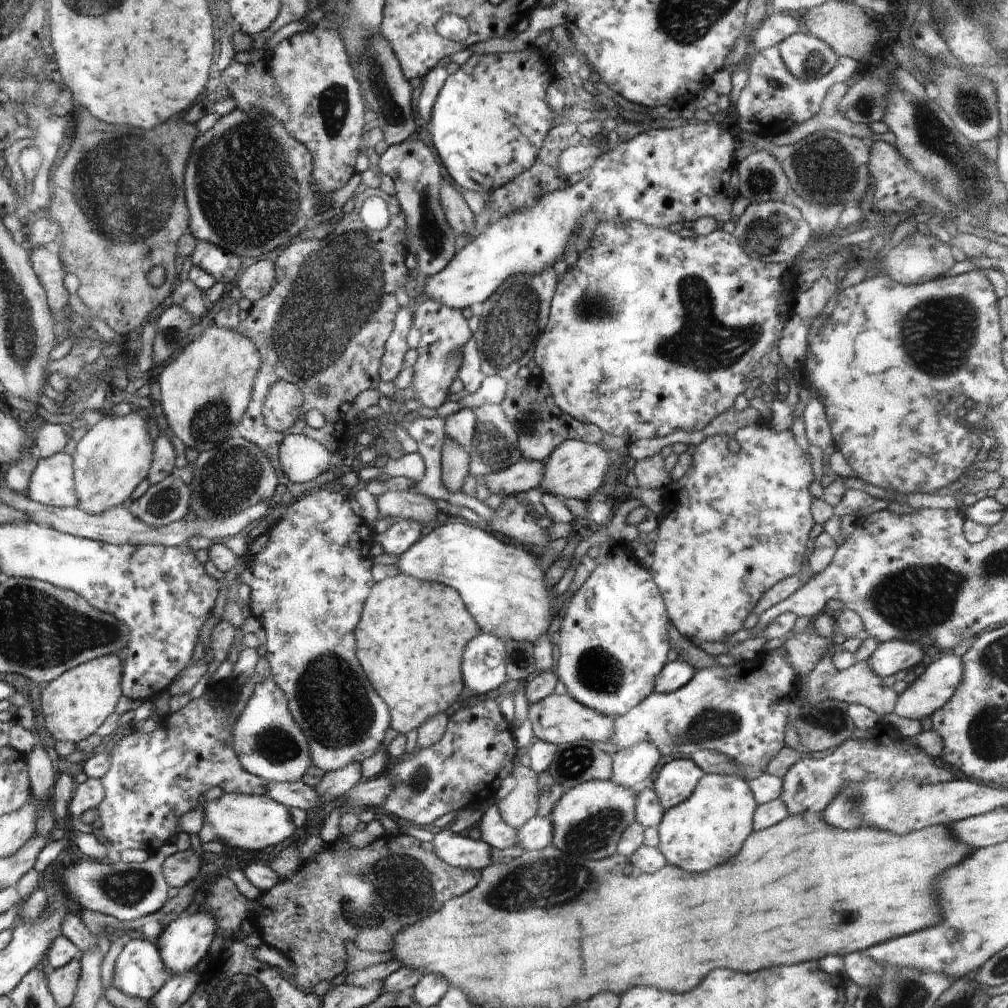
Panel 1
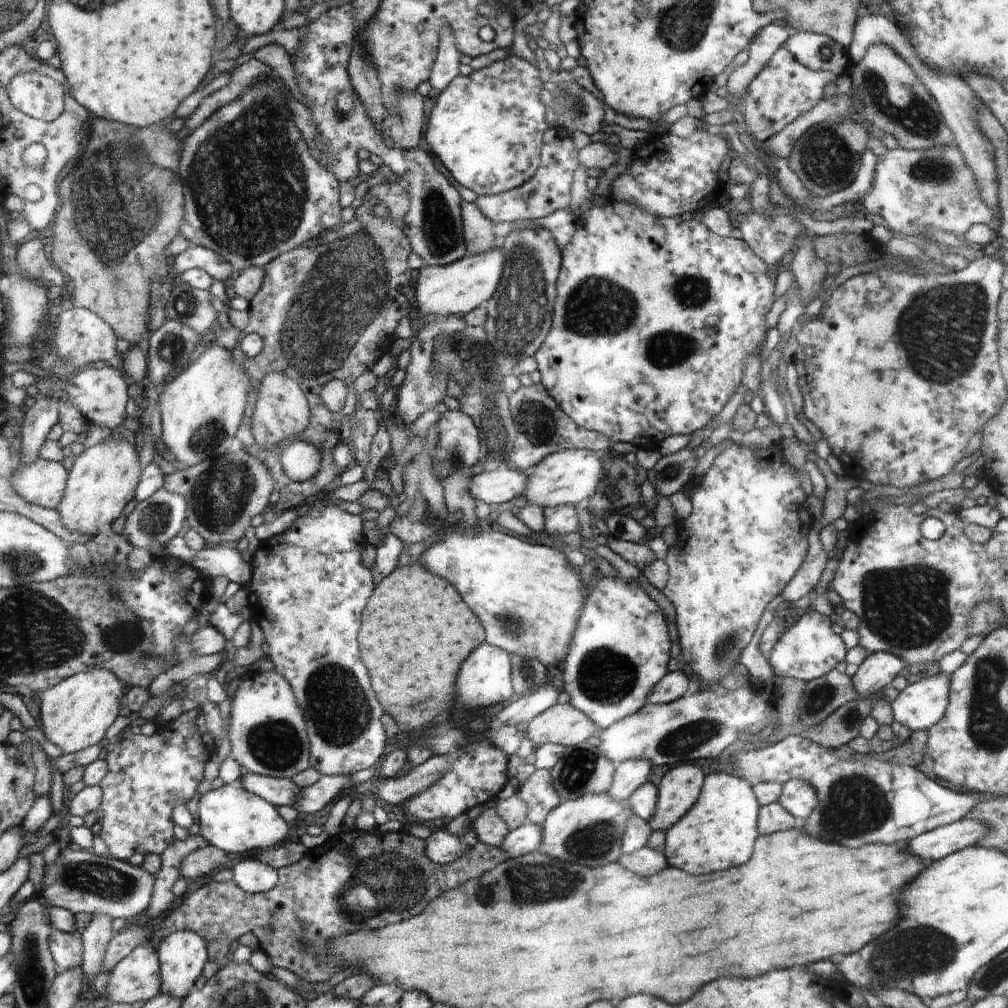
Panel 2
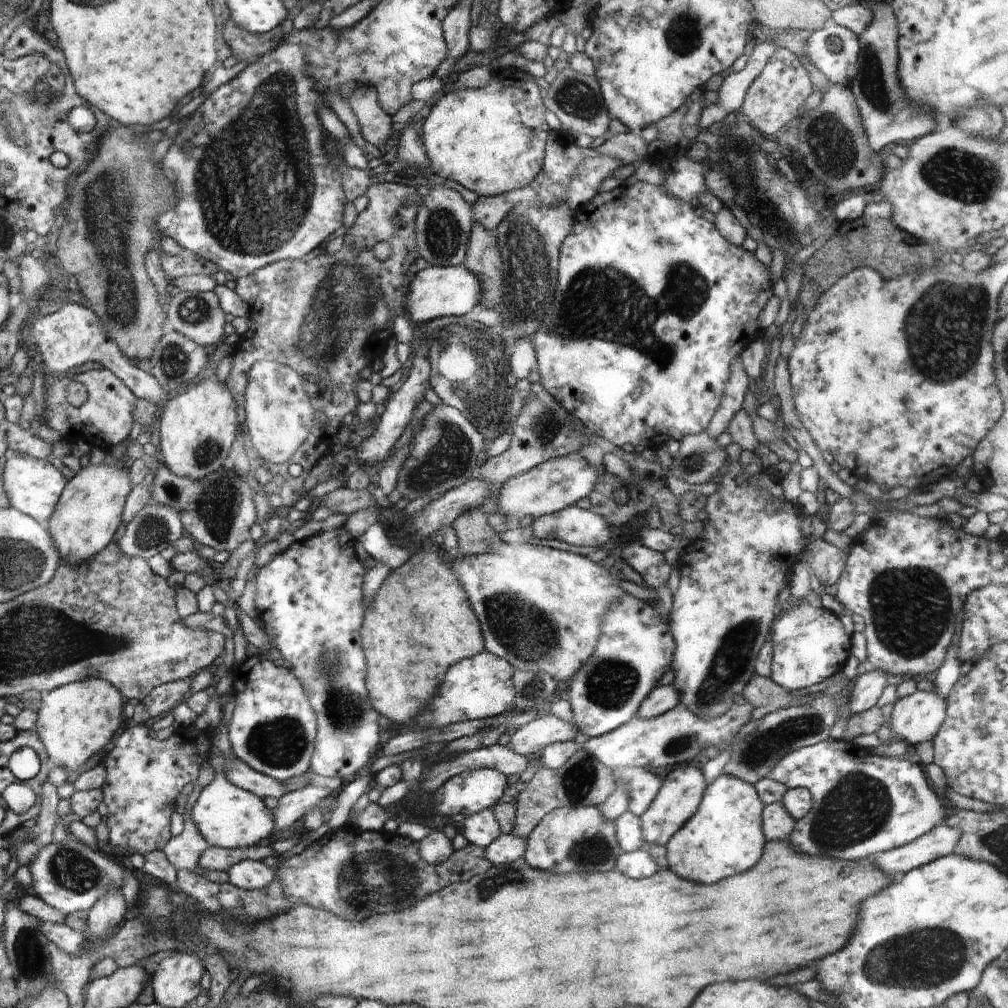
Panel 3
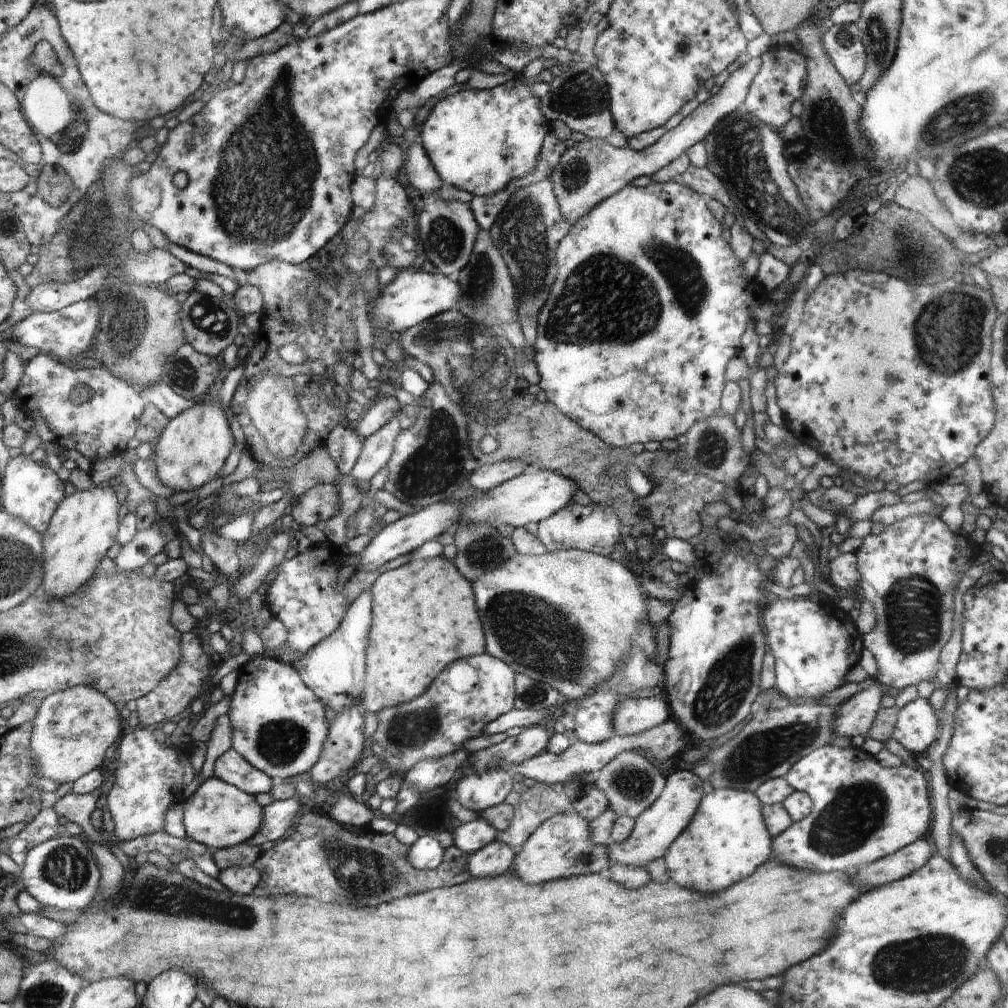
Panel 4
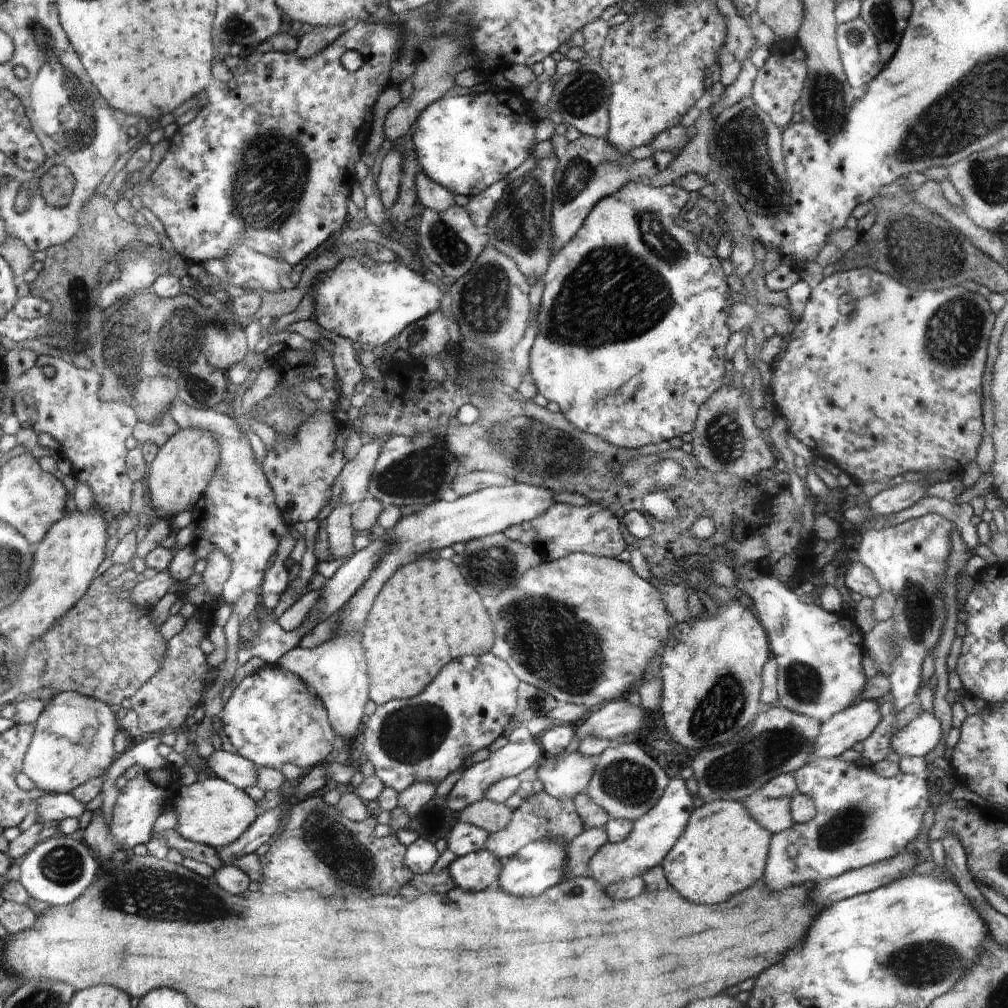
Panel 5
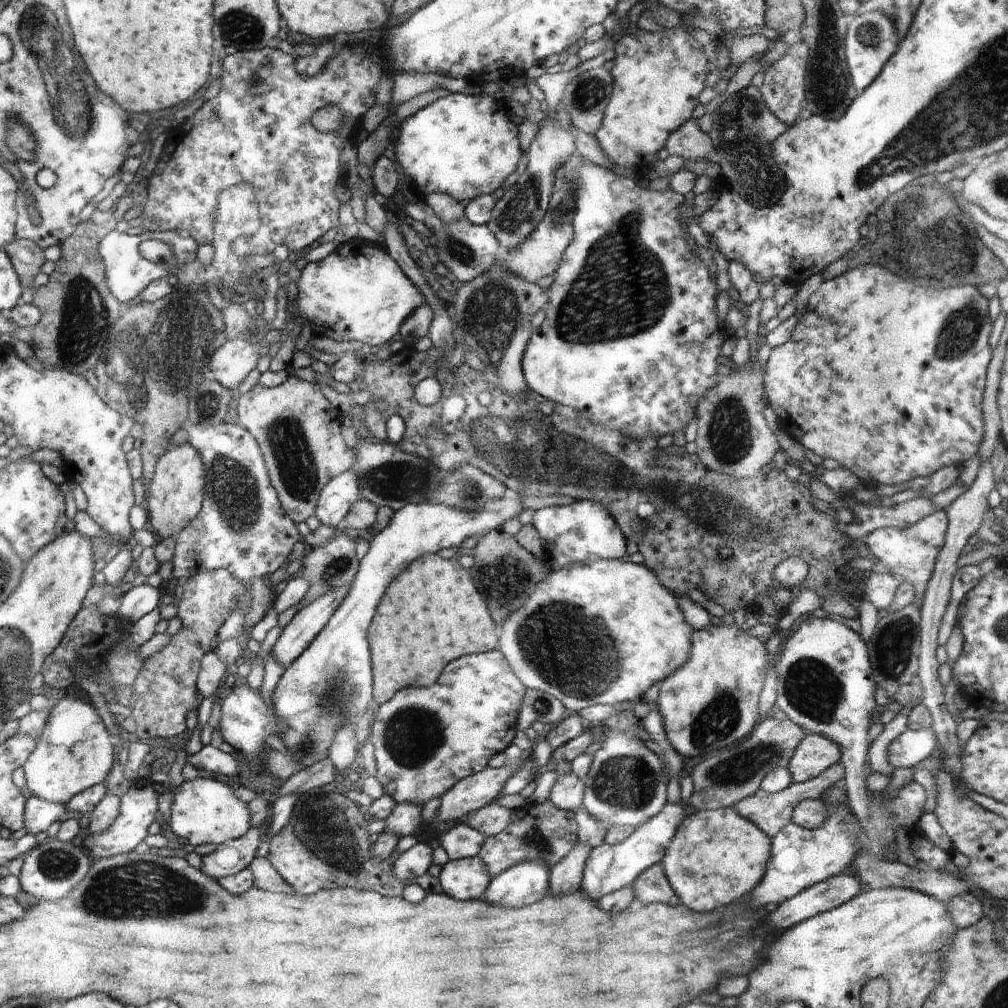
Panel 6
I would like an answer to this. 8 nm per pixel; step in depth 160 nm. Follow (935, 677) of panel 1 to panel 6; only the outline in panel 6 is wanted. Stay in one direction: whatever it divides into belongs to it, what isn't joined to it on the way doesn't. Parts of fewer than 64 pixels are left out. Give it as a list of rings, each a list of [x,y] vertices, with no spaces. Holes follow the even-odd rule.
[[[908,728],[888,746],[888,762],[895,768],[916,768],[924,759],[933,756],[938,746],[932,728]]]

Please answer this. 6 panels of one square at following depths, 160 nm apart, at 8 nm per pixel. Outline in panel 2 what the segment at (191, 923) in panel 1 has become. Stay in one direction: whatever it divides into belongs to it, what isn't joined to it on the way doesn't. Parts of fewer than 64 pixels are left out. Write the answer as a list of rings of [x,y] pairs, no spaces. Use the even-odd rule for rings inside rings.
[[[192,931],[173,932],[156,944],[162,969],[160,993],[180,1000],[188,996],[209,960],[206,945],[203,937]]]

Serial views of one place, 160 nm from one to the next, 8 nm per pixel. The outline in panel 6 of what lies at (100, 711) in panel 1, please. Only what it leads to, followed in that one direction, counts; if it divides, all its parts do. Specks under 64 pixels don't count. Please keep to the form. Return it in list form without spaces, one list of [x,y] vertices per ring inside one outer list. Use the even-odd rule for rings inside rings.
[[[71,692],[53,706],[43,736],[23,764],[26,786],[33,796],[64,805],[79,792],[106,782],[114,764],[114,748],[95,705],[72,696]]]

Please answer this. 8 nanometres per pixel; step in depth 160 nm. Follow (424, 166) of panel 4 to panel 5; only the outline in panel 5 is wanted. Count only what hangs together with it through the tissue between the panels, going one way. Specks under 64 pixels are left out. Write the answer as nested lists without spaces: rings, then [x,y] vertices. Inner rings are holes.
[[[422,172],[416,177],[415,187],[421,208],[441,213],[455,204],[454,194]]]

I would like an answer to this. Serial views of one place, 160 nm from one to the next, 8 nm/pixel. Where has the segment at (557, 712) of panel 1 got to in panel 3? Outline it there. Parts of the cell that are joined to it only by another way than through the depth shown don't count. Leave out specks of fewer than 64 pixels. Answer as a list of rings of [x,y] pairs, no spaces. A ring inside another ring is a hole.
[[[553,715],[537,716],[512,734],[507,744],[516,754],[539,755],[543,748],[558,741],[573,740],[578,730],[574,724],[558,720]]]

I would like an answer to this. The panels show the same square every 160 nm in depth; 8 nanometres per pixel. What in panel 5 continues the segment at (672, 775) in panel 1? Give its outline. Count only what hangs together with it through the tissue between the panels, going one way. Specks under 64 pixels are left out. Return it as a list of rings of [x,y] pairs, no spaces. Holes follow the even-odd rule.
[[[682,778],[670,779],[667,787],[664,789],[663,795],[658,799],[658,802],[644,816],[636,819],[633,822],[630,834],[620,842],[606,841],[592,856],[591,862],[588,863],[591,869],[591,877],[597,880],[603,889],[610,887],[611,884],[618,883],[624,879],[632,877],[641,877],[647,870],[661,864],[664,857],[670,852],[670,849],[676,841],[682,836],[688,819],[692,811],[698,804],[697,797],[690,795],[685,785],[685,780]]]

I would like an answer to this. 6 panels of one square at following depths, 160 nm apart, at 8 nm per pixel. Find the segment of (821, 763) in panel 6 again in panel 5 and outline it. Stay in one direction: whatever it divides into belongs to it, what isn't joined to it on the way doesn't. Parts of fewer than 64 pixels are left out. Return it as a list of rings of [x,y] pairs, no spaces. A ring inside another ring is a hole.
[[[864,699],[846,707],[842,712],[821,723],[820,732],[814,742],[812,758],[839,757],[856,742],[868,738],[881,720],[879,705],[875,700]]]

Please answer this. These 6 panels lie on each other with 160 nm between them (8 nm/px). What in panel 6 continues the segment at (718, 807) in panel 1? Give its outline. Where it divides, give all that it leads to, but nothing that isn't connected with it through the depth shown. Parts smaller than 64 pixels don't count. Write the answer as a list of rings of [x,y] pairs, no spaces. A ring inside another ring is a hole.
[[[727,807],[703,809],[686,815],[672,842],[668,844],[661,864],[673,892],[680,898],[679,902],[694,912],[710,912],[736,902],[757,888],[764,877],[770,856],[771,839],[756,824],[740,816],[734,807]]]

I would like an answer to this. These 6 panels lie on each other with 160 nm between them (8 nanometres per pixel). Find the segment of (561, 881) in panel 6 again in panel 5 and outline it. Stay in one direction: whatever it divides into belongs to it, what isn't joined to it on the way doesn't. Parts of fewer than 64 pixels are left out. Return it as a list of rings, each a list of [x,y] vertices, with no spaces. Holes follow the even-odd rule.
[[[603,828],[584,829],[568,844],[567,865],[565,866],[566,879],[582,877],[589,868],[591,856],[607,841],[607,834]]]

